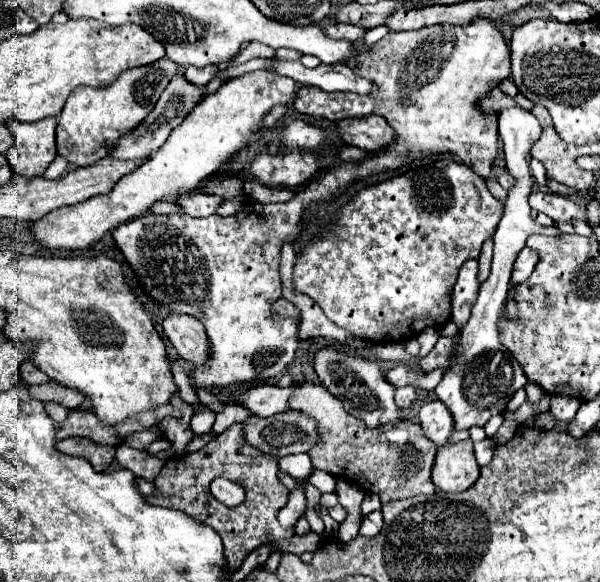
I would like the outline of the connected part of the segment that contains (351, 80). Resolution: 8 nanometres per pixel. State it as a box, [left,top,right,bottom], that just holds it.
[269,60,379,96]

